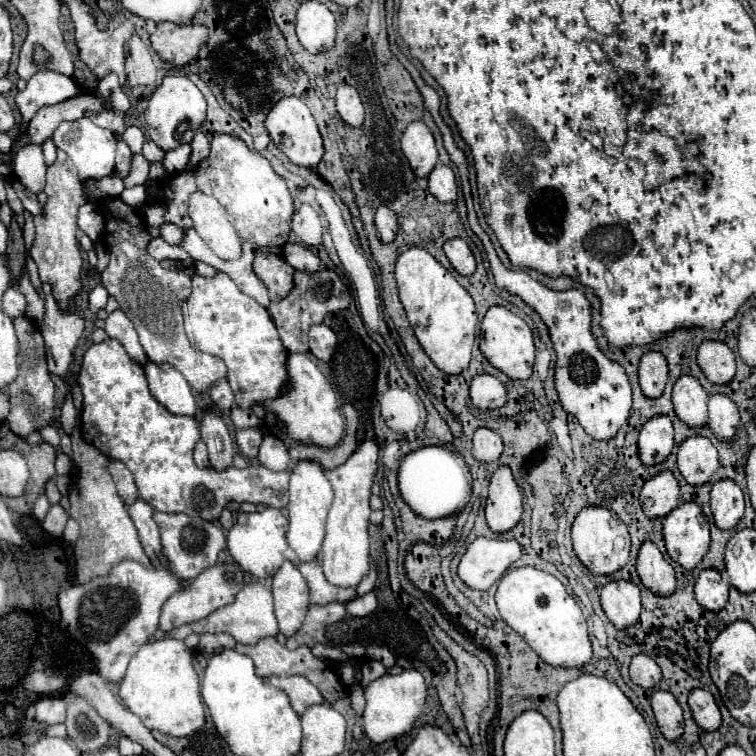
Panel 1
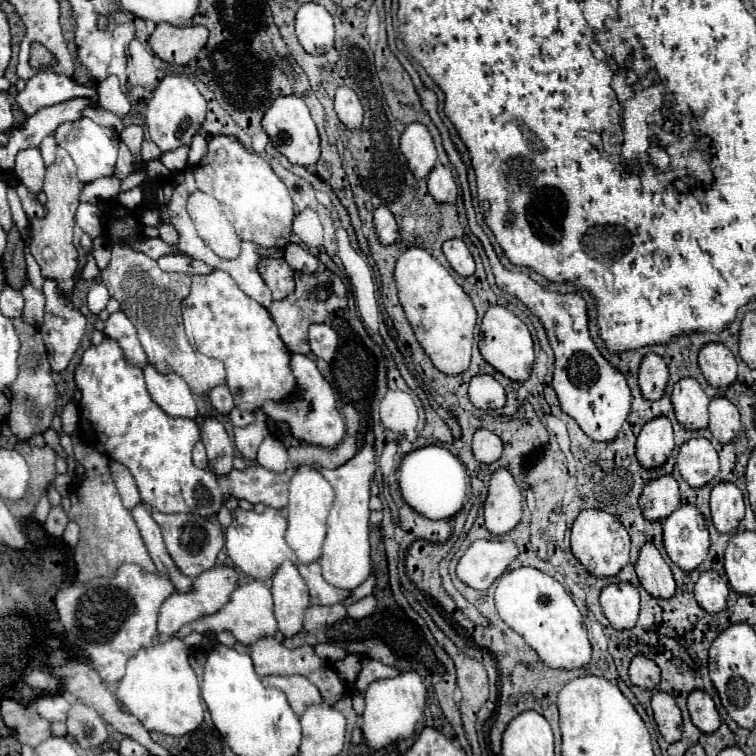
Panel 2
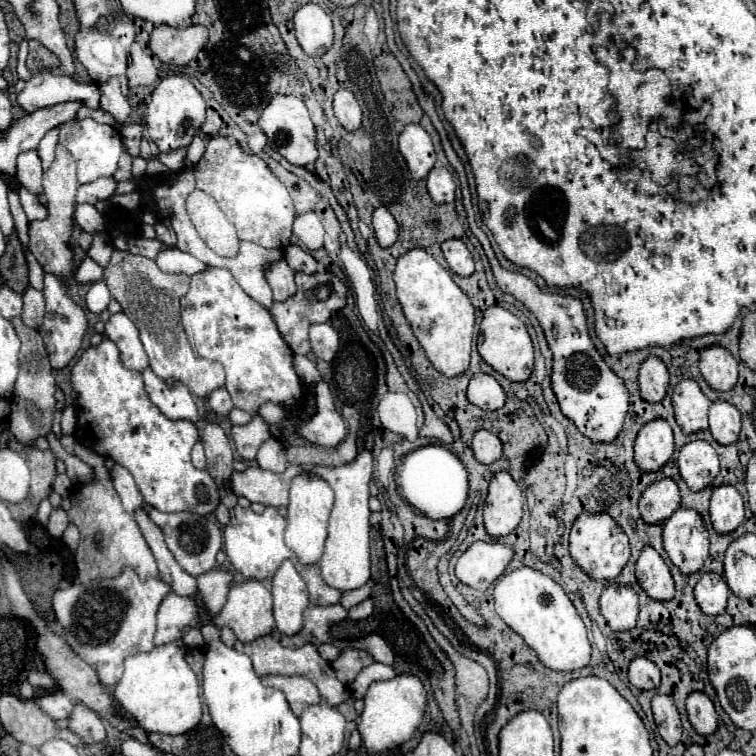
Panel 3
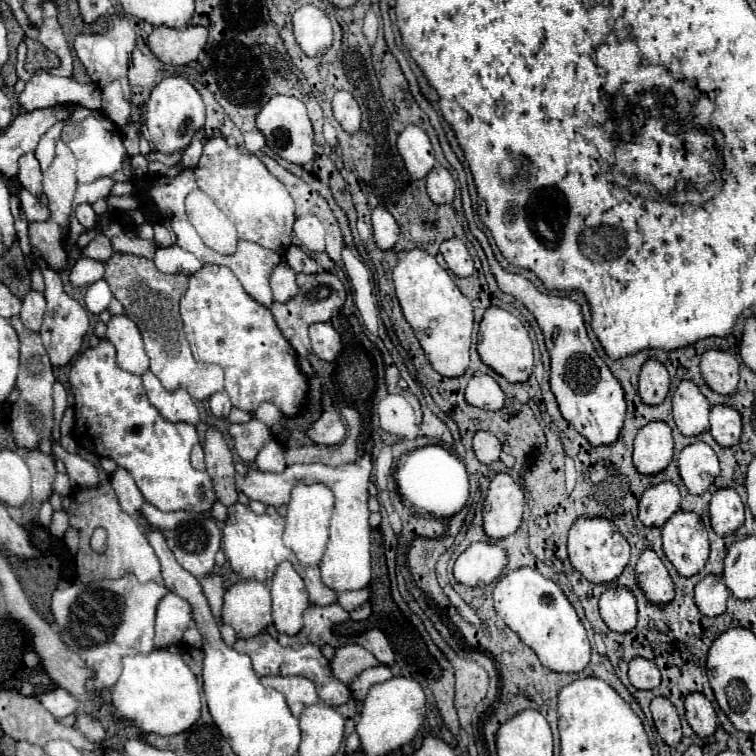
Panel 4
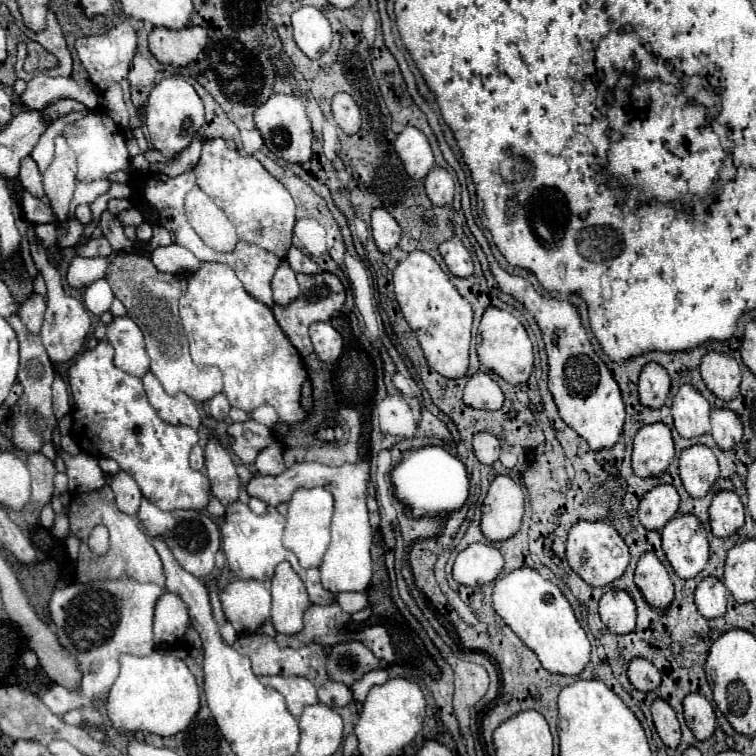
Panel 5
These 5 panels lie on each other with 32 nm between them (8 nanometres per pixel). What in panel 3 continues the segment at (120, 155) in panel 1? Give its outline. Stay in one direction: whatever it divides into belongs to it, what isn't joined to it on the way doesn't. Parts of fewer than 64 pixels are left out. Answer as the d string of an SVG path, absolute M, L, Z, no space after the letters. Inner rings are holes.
M122 154L118 160L118 170L114 172L116 180L128 180L132 176L132 156L130 154Z

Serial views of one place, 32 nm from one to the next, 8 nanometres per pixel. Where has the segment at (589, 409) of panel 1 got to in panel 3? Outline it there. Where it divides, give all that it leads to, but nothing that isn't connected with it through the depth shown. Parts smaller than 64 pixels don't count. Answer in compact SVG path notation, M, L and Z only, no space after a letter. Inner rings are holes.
M472 220L470 230L480 240L482 248L490 260L498 288L502 292L508 292L514 298L518 298L538 318L540 326L544 328L548 346L554 354L552 390L558 398L562 414L568 416L578 426L578 430L584 436L588 436L592 442L612 442L618 436L618 432L624 424L624 418L628 414L630 394L624 386L624 380L612 372L612 368L604 362L604 358L598 354L596 346L592 344L592 340L588 336L588 328L586 328L586 314L584 314L582 300L576 296L560 296L560 294L542 292L522 272L504 270L500 266L500 262L496 260L496 254L490 246L488 236L482 232L482 228L476 224L476 220Z

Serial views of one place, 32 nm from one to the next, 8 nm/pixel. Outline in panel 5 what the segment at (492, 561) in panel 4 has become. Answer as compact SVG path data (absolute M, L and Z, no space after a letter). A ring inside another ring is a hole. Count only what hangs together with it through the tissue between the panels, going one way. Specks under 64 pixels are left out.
M470 544L464 552L458 554L452 576L464 586L486 586L498 578L504 568L504 556L494 544Z

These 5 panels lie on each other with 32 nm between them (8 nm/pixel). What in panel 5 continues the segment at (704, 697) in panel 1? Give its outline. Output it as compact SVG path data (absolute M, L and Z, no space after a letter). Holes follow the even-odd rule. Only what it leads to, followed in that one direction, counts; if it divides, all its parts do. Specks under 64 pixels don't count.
M688 694L684 698L684 720L698 740L710 738L716 730L714 708L702 694Z

